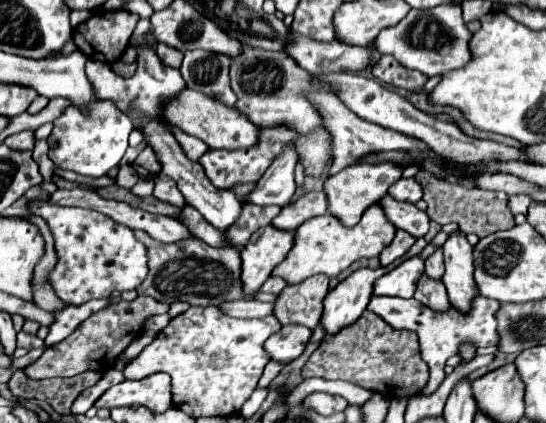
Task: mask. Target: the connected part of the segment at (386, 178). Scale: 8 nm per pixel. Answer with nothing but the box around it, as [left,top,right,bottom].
[325,164,403,226]

